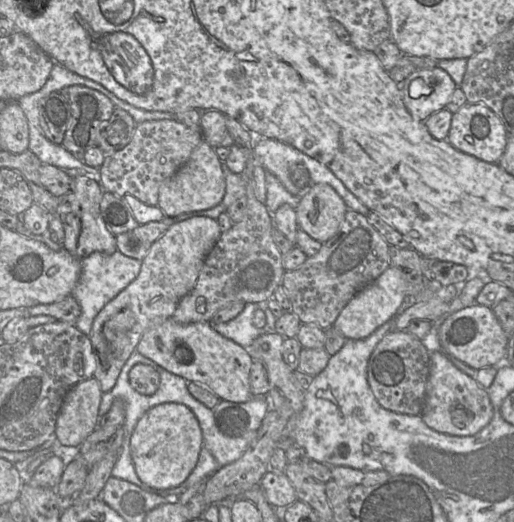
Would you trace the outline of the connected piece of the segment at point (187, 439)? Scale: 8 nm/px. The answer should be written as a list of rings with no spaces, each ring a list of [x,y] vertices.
[[[162,403],[139,419],[130,437],[131,457],[140,480],[157,489],[170,489],[184,482],[197,464],[203,435],[193,411],[181,403]]]

